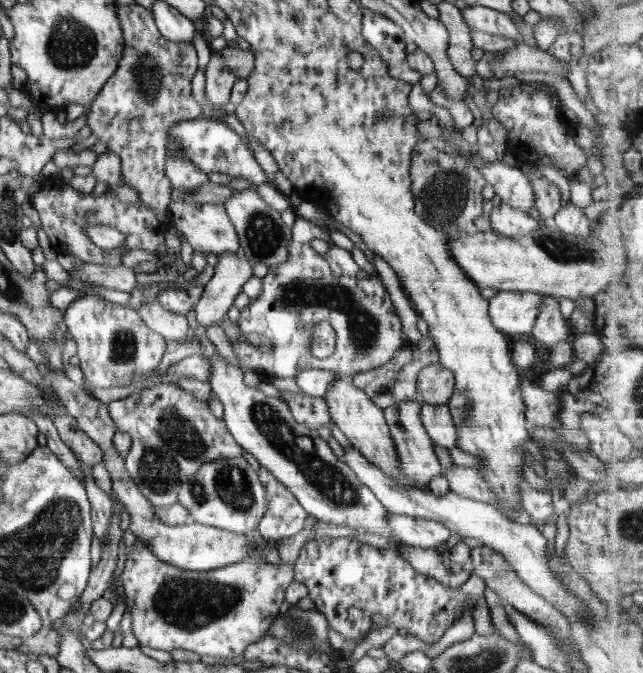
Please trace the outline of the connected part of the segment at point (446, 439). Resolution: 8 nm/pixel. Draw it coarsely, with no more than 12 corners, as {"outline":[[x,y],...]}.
{"outline":[[422,403],[420,419],[434,445],[458,448],[447,405]]}

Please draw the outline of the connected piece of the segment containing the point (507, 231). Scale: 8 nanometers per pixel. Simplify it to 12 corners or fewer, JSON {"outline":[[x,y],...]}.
{"outline":[[504,202],[492,209],[492,231],[521,237],[540,228],[528,213]]}

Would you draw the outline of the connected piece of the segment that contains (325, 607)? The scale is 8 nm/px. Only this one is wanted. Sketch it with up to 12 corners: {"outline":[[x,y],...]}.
{"outline":[[307,541],[293,571],[354,643],[392,620],[430,646],[484,596],[398,548]]}

